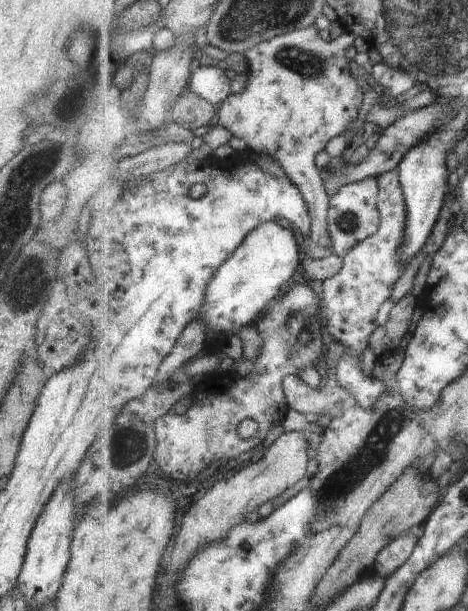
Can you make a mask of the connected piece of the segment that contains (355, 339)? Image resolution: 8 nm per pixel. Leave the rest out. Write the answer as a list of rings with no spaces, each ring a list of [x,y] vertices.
[[[400,168],[386,172],[379,177],[381,193],[382,229],[358,244],[344,258],[343,270],[337,276],[326,280],[323,289],[324,307],[326,307],[327,333],[330,338],[342,343],[356,353],[364,353],[371,347],[371,339],[379,328],[378,313],[382,305],[393,297],[394,286],[408,267],[403,258],[403,246],[407,234],[408,206],[401,182]]]

